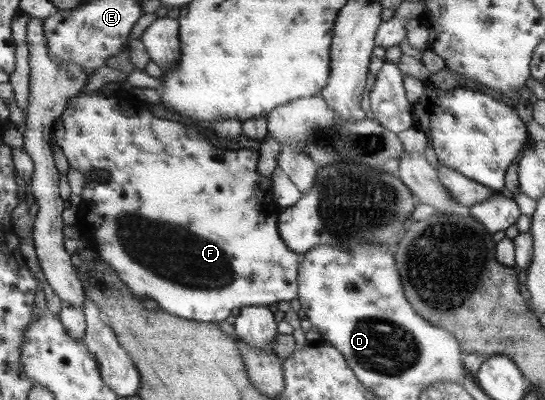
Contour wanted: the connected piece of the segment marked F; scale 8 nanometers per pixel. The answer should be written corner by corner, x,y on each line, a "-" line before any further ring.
121,87
118,94
104,96
102,92
79,94
70,99
68,110
57,120
55,126
56,140
64,154
68,157
71,167
87,176
91,171
108,171
106,181
91,180
83,187
81,202
78,207
76,229
80,236
88,243
88,247
99,253
109,262
121,279
130,287
138,297
151,297
155,299
165,311
177,317
185,317
187,321
203,323
219,323
225,321
233,311
243,307
268,306
278,301
289,302
298,295
298,275
301,255
289,250
280,238
278,230
278,217
281,210
274,203
270,180
264,179
255,171
255,164
259,159
258,150
228,146
227,150
212,145
196,123
179,123
170,119
156,116
144,101
137,101
127,88

